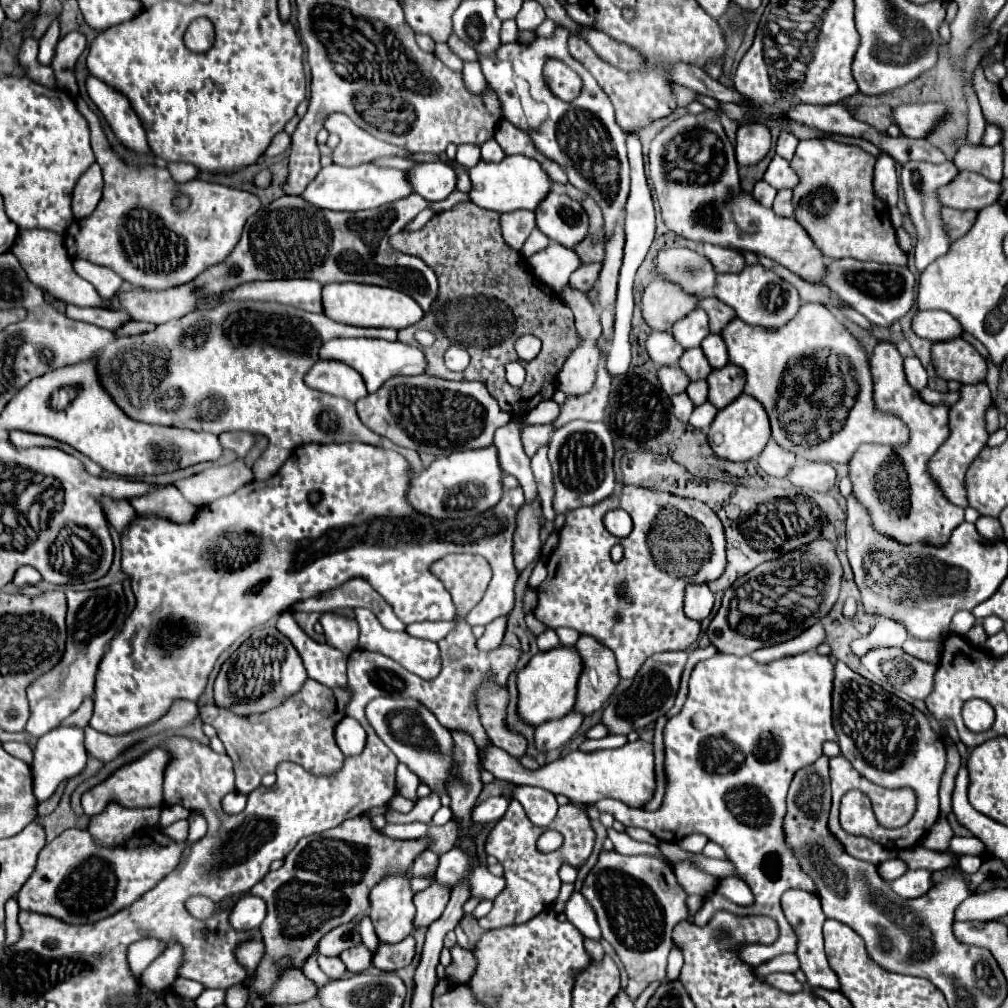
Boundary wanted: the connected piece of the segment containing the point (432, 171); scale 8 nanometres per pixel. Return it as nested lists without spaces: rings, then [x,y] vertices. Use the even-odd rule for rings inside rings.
[[[436,162],[436,164],[418,164],[410,170],[412,186],[416,186],[416,194],[426,198],[428,202],[446,200],[458,182],[458,174],[452,166]]]

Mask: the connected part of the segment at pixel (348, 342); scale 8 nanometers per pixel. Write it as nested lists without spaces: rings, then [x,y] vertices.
[[[334,338],[328,340],[320,348],[320,358],[336,358],[348,362],[358,370],[368,386],[368,392],[376,392],[388,378],[394,376],[416,376],[426,372],[426,358],[418,346],[410,346],[404,342],[388,342],[388,340],[368,340],[368,338]]]

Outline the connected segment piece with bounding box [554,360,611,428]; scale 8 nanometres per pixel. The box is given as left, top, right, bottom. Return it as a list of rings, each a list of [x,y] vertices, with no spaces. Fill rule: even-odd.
[[[604,360],[598,366],[594,388],[584,396],[568,396],[568,400],[562,404],[562,414],[554,422],[556,428],[574,422],[574,420],[586,420],[586,422],[602,422],[606,424],[608,418],[608,404],[611,393],[611,376],[604,370]]]

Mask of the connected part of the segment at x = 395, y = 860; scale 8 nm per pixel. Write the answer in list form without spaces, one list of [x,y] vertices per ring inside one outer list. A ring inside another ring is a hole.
[[[368,816],[352,818],[338,828],[302,838],[286,856],[284,866],[276,872],[268,872],[266,878],[248,892],[266,900],[268,914],[262,922],[266,952],[256,972],[246,982],[246,988],[260,998],[266,998],[274,988],[280,970],[302,968],[326,932],[352,922],[370,908],[370,890],[380,878],[386,878],[388,874],[406,874],[426,846],[426,840],[400,842],[386,838],[372,828]],[[284,956],[288,956],[290,962],[278,966],[278,960]]]

